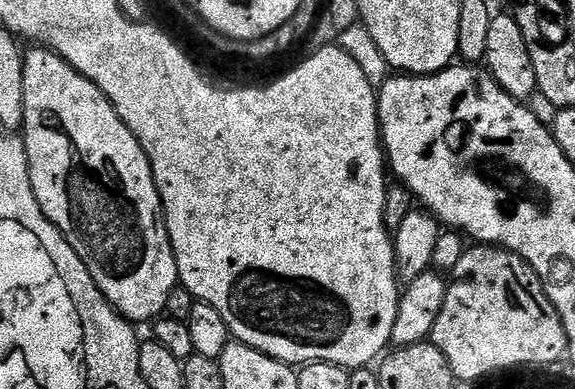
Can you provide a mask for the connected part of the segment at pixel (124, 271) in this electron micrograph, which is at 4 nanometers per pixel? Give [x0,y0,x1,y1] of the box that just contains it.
[20,47,180,323]

